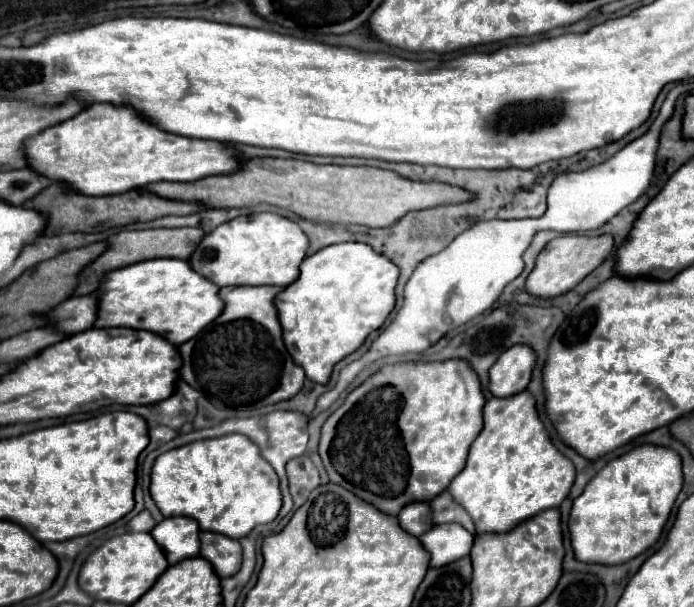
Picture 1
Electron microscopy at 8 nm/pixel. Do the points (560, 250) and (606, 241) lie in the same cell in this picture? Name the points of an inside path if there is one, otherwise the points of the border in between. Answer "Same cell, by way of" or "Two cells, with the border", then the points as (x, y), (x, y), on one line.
Same cell, by way of (583, 245)

